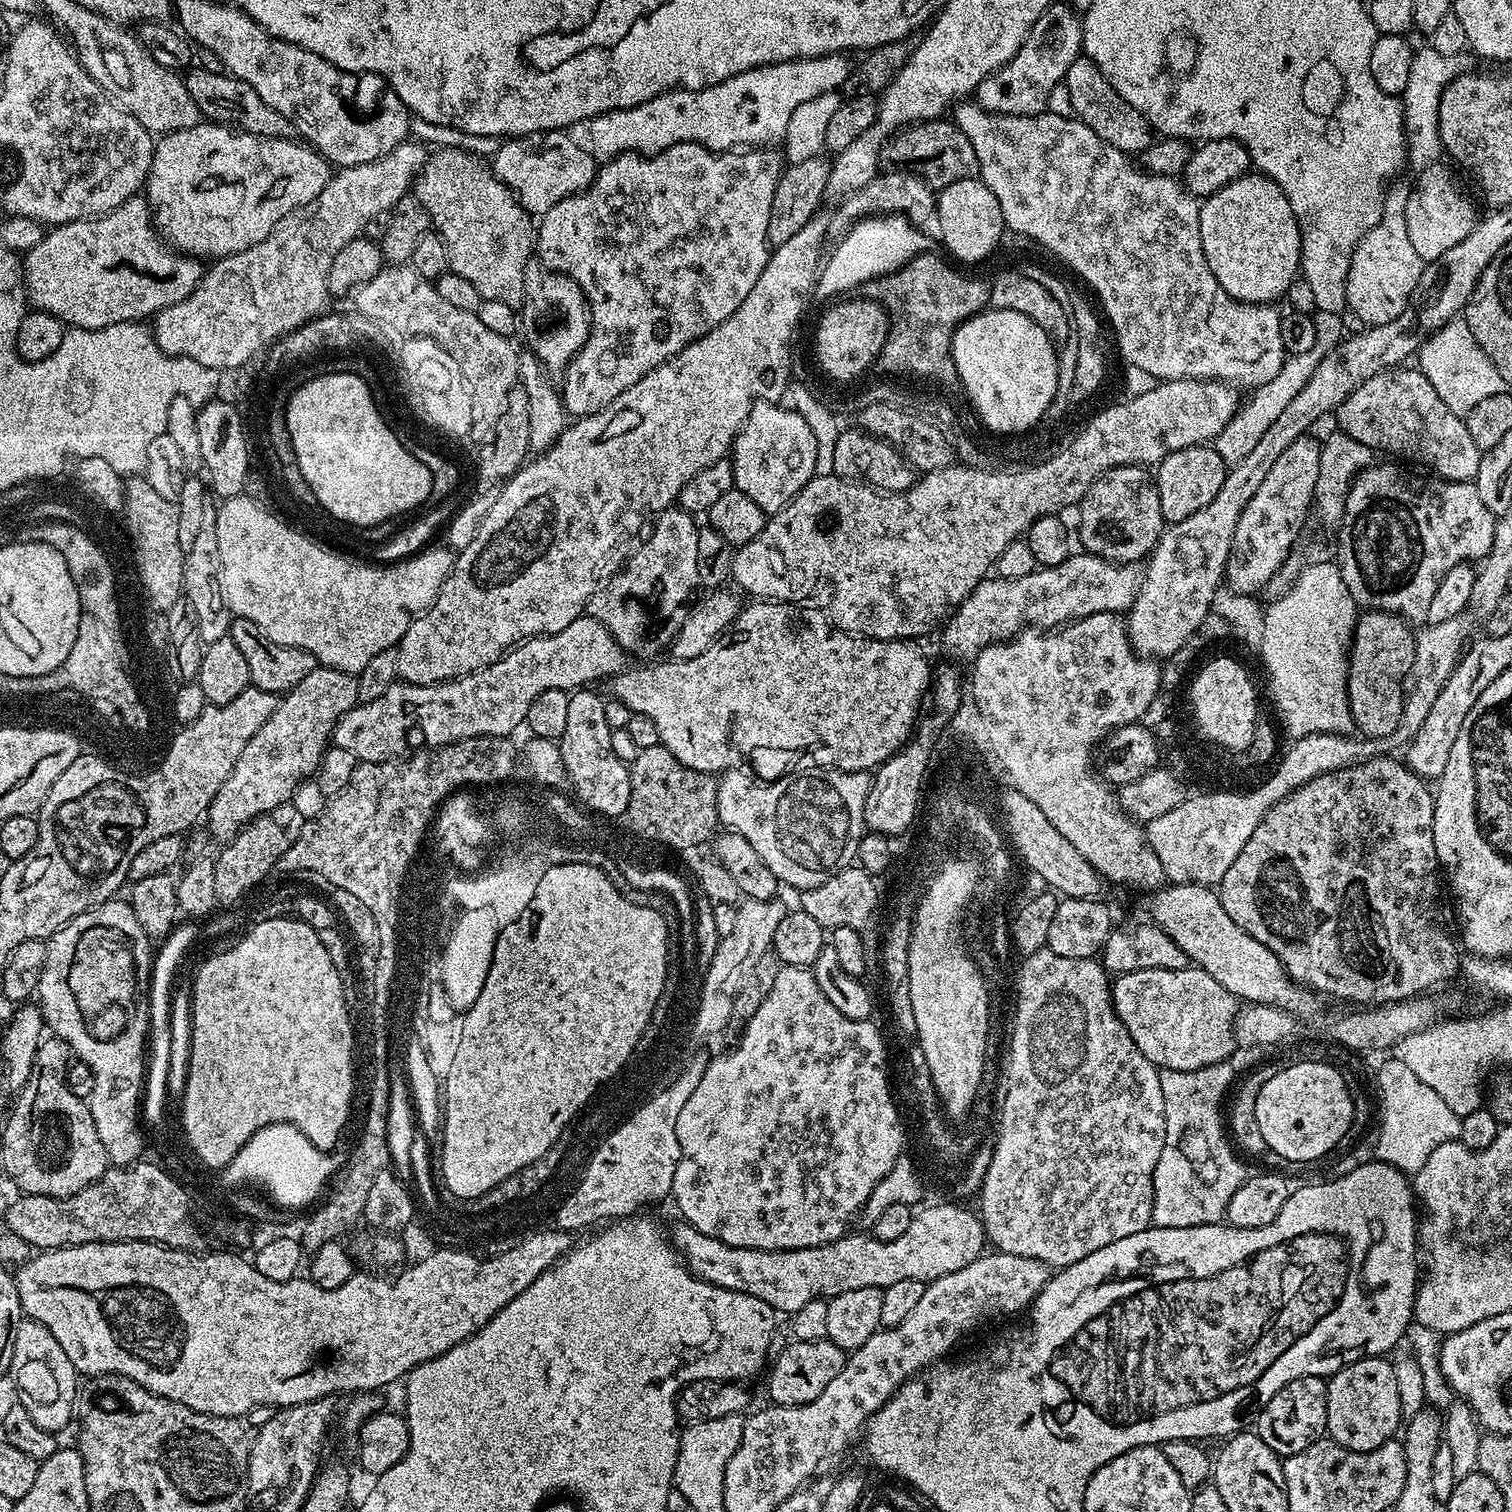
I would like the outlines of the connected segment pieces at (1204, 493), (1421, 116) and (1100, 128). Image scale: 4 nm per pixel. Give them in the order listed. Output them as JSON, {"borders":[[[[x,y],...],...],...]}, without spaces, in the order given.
{"borders":[[[[1208,444],[1186,446],[1182,450],[1174,450],[1154,468],[1154,479],[1158,490],[1158,506],[1162,506],[1162,518],[1168,524],[1182,522],[1182,518],[1190,518],[1190,514],[1198,514],[1222,490],[1226,465],[1224,459],[1216,453],[1215,447]]],[[[1424,46],[1424,49],[1413,51],[1410,62],[1410,82],[1402,93],[1404,106],[1404,139],[1408,142],[1409,165],[1416,167],[1416,170],[1423,170],[1429,164],[1439,161],[1442,156],[1440,146],[1440,131],[1438,130],[1438,110],[1440,99],[1447,86],[1462,71],[1460,56],[1446,57],[1438,54],[1431,46]]],[[[1081,54],[1077,60],[1072,63],[1068,73],[1064,75],[1066,90],[1070,90],[1070,106],[1072,107],[1072,116],[1082,121],[1102,142],[1114,146],[1118,150],[1129,154],[1141,154],[1154,143],[1154,129],[1148,118],[1142,115],[1130,102],[1126,102],[1110,86],[1108,79],[1098,70],[1098,66],[1089,56]]]]}

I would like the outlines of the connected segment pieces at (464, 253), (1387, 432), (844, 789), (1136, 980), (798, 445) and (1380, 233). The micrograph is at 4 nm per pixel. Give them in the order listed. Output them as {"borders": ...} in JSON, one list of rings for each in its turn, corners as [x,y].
{"borders":[[[[457,148],[433,151],[416,177],[414,195],[429,214],[431,227],[446,246],[449,269],[478,290],[481,300],[506,302],[517,310],[524,307],[526,298],[526,266],[534,256],[534,220],[521,206],[516,195],[492,172],[481,157],[471,156]]],[[[1393,366],[1378,374],[1374,374],[1370,378],[1366,378],[1366,382],[1362,382],[1362,386],[1358,386],[1353,390],[1350,395],[1337,406],[1334,413],[1334,419],[1338,422],[1337,427],[1339,428],[1339,431],[1342,431],[1348,435],[1348,437],[1362,443],[1373,451],[1378,452],[1378,450],[1386,450],[1388,452],[1402,452],[1408,456],[1414,456],[1428,464],[1432,464],[1433,468],[1431,469],[1440,476],[1441,479],[1450,481],[1473,481],[1477,476],[1478,466],[1481,465],[1483,453],[1478,450],[1478,446],[1474,445],[1474,442],[1471,439],[1470,430],[1466,429],[1466,424],[1461,413],[1452,412],[1450,406],[1446,406],[1446,402],[1442,402],[1442,398],[1438,398],[1438,390],[1434,390],[1434,386],[1424,377],[1424,374],[1420,371],[1419,367],[1408,367],[1409,366]]],[[[821,768],[811,771],[804,772],[801,776],[784,776],[781,780],[755,780],[754,777],[747,776],[744,772],[728,772],[724,777],[719,777],[716,785],[716,809],[718,810],[719,823],[725,829],[742,834],[742,838],[746,838],[746,842],[750,842],[750,846],[754,846],[754,850],[758,850],[758,855],[762,857],[762,862],[766,862],[766,866],[770,866],[770,870],[774,870],[777,881],[781,885],[789,884],[790,887],[796,888],[795,890],[822,886],[822,882],[826,882],[826,878],[834,878],[834,874],[838,874],[843,868],[849,867],[857,859],[859,842],[866,833],[864,807],[866,806],[868,791],[872,785],[869,773],[839,772],[836,768]]],[[[1189,966],[1182,970],[1158,970],[1143,968],[1133,972],[1119,973],[1111,981],[1112,1005],[1116,1016],[1128,1028],[1130,1038],[1146,1054],[1151,1064],[1163,1070],[1198,1070],[1211,1064],[1217,1064],[1231,1057],[1231,1052],[1238,1048],[1234,1031],[1238,1015],[1238,1001],[1218,978],[1210,978],[1206,970]]],[[[776,402],[753,403],[750,414],[730,449],[734,486],[742,494],[746,494],[746,498],[754,498],[754,502],[762,506],[765,514],[781,512],[816,475],[817,458],[818,446],[814,442],[814,434],[798,413],[791,412],[787,406]]],[[[1407,183],[1405,185],[1398,184],[1395,185],[1394,190],[1389,191],[1388,195],[1384,197],[1384,213],[1378,222],[1378,226],[1371,228],[1358,242],[1346,278],[1347,307],[1354,314],[1358,314],[1358,318],[1362,318],[1362,322],[1366,326],[1388,324],[1399,318],[1404,309],[1409,307],[1411,300],[1408,299],[1411,296],[1413,299],[1414,293],[1419,289],[1420,276],[1424,272],[1425,261],[1418,258],[1418,253],[1410,242],[1410,234],[1406,234],[1406,202],[1410,188]]]]}

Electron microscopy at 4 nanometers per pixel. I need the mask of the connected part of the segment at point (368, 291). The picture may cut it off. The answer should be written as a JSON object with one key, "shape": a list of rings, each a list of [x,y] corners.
{"shape":[[[407,263],[381,268],[370,282],[354,293],[357,313],[376,316],[384,324],[392,324],[396,332],[432,332],[460,364],[464,364],[464,376],[472,380],[472,392],[476,392],[476,446],[480,436],[492,432],[508,401],[510,390],[517,387],[520,378],[520,352],[506,336],[493,334],[482,326],[475,312],[457,310],[438,295],[435,283],[418,274]]]}

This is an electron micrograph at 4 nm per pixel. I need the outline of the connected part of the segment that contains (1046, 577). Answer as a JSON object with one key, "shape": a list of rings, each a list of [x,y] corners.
{"shape":[[[1081,551],[1053,568],[1037,567],[1026,578],[985,578],[947,617],[940,640],[953,661],[972,662],[986,646],[1011,640],[1025,625],[1052,630],[1099,612],[1125,613],[1136,599],[1138,572],[1134,569],[1132,564],[1111,564]]]}

